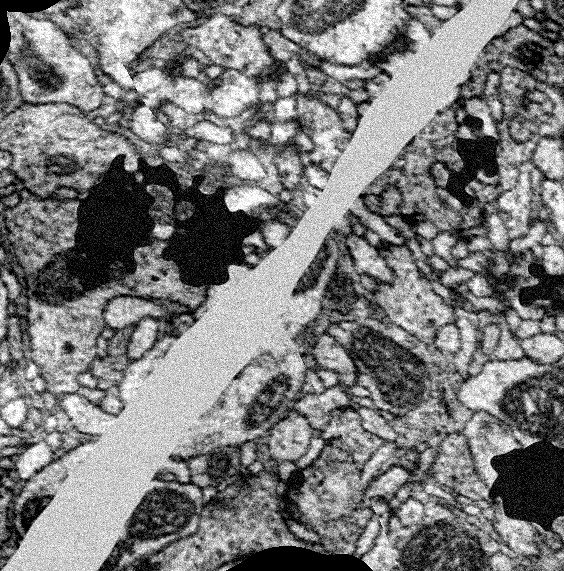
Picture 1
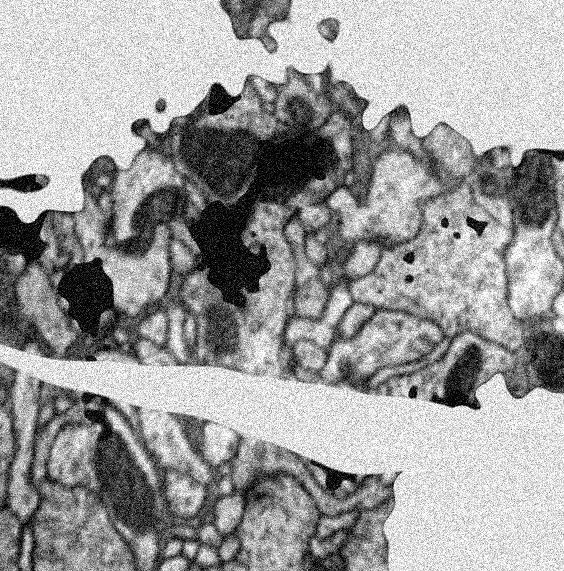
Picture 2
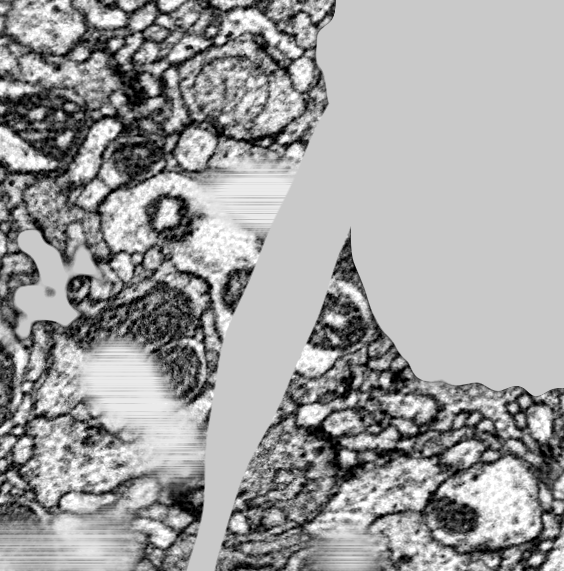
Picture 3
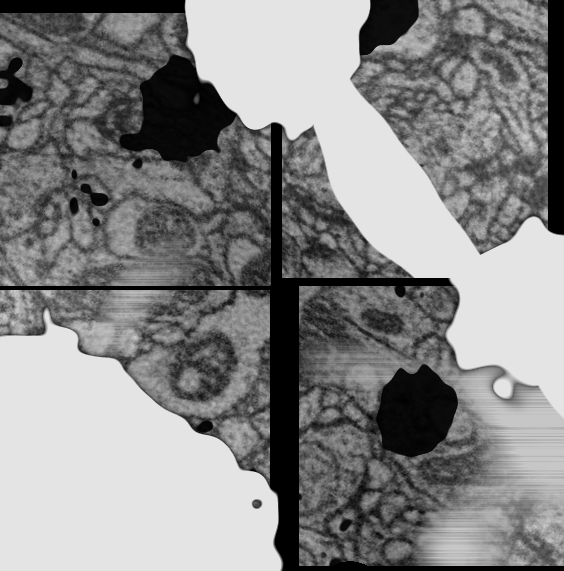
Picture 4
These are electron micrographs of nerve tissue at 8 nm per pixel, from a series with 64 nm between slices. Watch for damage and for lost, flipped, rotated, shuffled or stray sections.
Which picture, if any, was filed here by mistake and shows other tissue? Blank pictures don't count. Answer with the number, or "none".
2

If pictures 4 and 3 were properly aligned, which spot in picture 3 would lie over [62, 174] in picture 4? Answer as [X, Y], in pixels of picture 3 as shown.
[106, 457]

